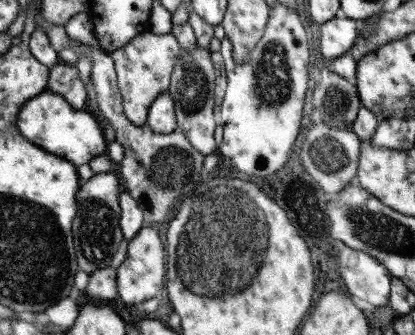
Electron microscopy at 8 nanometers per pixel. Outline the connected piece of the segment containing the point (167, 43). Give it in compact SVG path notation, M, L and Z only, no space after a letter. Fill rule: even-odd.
M149 31L137 34L129 43L110 54L114 63L122 110L132 125L144 125L151 102L159 93L167 92L171 72L174 65L178 63L179 51L173 34L167 32L161 35Z

